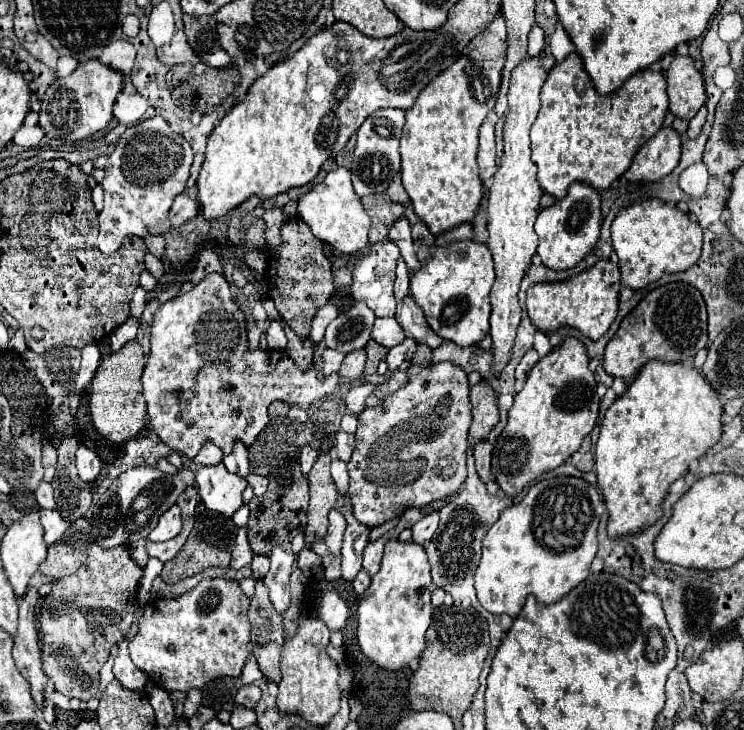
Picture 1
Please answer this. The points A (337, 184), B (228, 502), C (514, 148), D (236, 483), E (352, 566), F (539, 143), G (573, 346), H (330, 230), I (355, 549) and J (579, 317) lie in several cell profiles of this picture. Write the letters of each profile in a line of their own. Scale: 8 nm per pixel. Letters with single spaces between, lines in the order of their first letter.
A H
B D
C
E I
F
G
J

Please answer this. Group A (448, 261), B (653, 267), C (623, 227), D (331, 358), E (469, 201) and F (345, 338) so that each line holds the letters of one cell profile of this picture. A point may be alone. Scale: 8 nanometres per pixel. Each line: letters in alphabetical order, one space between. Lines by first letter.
A
B C
D
E
F

